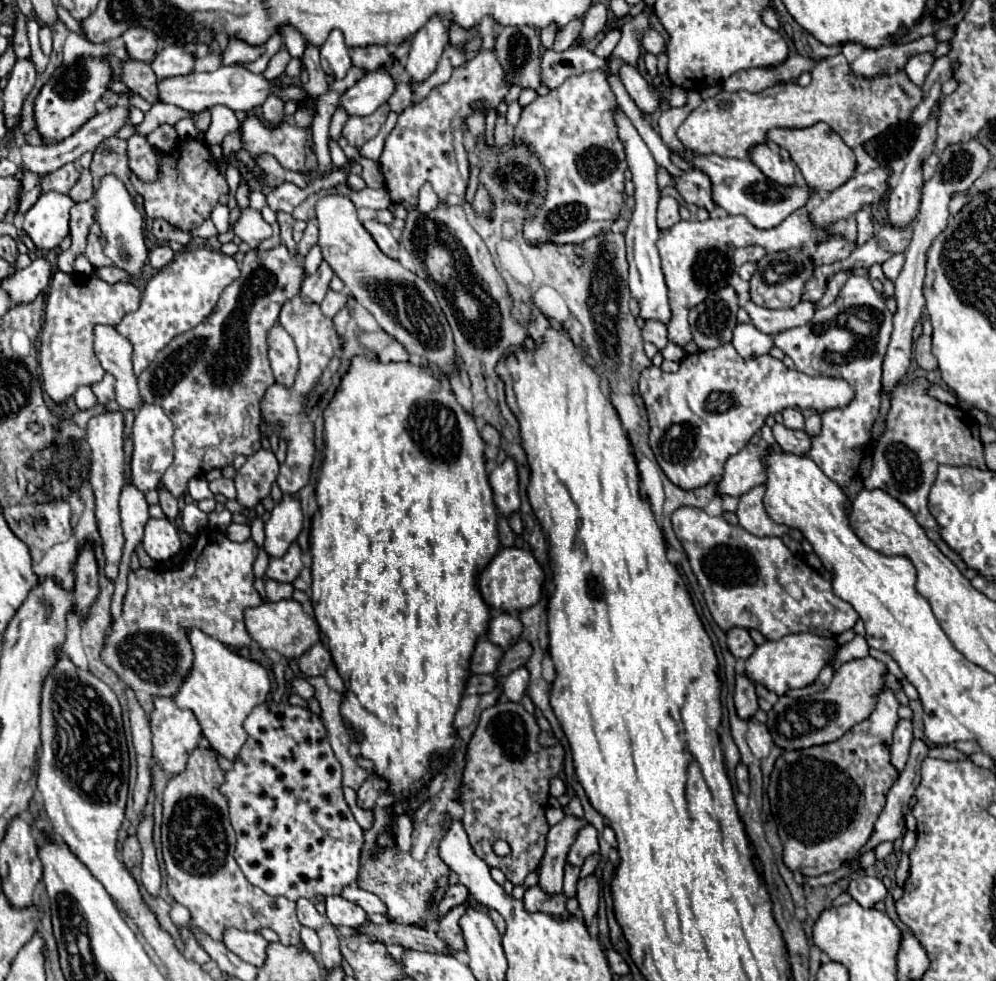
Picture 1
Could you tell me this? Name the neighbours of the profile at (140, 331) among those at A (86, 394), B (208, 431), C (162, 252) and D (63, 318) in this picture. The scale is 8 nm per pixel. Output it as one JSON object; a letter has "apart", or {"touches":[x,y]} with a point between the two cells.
{"A":"apart","B":{"touches":[194,326]},"C":{"touches":[169,262]},"D":{"touches":[131,311]}}

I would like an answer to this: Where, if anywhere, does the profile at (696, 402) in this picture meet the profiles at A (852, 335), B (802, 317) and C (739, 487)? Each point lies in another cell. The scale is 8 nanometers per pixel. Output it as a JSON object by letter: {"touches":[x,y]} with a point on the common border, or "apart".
{"A":{"touches":[831,376]},"B":"apart","C":{"touches":[728,458]}}

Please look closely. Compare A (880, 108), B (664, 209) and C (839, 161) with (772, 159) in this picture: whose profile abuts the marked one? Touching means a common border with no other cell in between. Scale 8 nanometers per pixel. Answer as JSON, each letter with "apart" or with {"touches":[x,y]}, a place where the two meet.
{"A":{"touches":[755,146]},"B":"apart","C":{"touches":[796,167]}}

